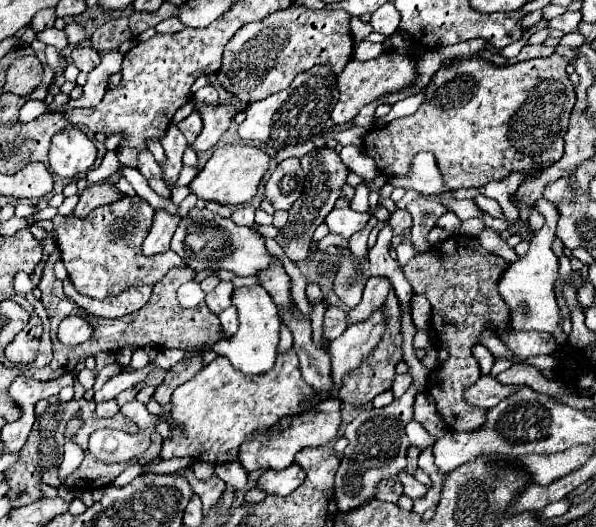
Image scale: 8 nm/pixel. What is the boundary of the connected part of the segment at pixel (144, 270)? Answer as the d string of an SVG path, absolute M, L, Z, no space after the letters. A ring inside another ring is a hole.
M135 195L135 197L123 197L115 203L97 207L85 219L79 219L79 217L73 217L73 215L69 215L69 217L57 215L55 219L51 219L53 227L55 227L55 233L57 233L55 243L61 251L61 261L65 265L65 269L69 273L69 279L73 281L75 289L79 293L87 295L87 297L105 299L105 297L111 297L111 295L119 295L121 291L125 291L127 287L133 287L133 285L155 285L173 267L189 267L189 265L185 265L185 261L181 261L181 257L177 253L163 253L163 255L157 255L157 257L145 257L141 253L141 243L149 233L149 227L153 223L153 215L155 215L155 209L145 199Z

